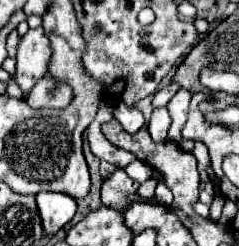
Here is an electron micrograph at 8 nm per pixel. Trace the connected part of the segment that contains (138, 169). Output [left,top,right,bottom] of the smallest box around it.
[126,161,148,183]

